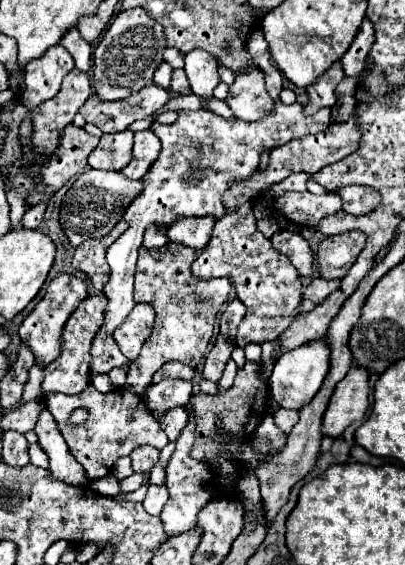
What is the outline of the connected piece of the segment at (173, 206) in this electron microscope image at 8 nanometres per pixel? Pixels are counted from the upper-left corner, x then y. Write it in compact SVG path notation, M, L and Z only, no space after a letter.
M256 28L250 38L248 38L248 50L256 62L256 66L262 68L266 76L266 88L268 94L274 98L276 106L272 108L272 114L268 118L262 118L260 122L240 122L240 120L224 120L222 116L208 112L208 110L182 110L176 124L172 126L162 126L162 124L152 124L152 132L162 142L162 152L156 164L148 170L148 174L142 178L144 180L144 192L132 206L126 210L124 220L130 222L130 228L106 250L106 262L110 266L110 282L104 288L104 296L108 298L108 306L104 310L104 324L100 332L96 334L90 354L90 378L98 374L108 374L116 366L128 364L128 358L118 350L112 332L124 322L124 318L130 314L134 308L134 298L132 298L132 284L134 284L134 270L136 270L136 256L138 248L142 244L142 234L146 226L164 222L166 226L188 216L216 216L224 214L222 206L222 196L224 190L232 184L232 180L244 180L250 178L254 170L258 170L260 164L260 154L264 150L272 150L276 146L282 146L294 138L302 138L306 134L318 134L330 126L330 108L318 110L312 118L304 118L304 106L302 104L292 104L286 106L280 102L278 94L282 90L282 74L274 66L268 42L264 40L264 34L260 28Z

